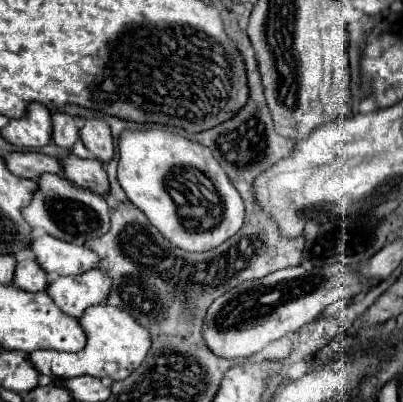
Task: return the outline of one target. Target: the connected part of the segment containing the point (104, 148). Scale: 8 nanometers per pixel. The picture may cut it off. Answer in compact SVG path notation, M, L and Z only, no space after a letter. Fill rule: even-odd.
M97 116L83 118L83 126L79 130L79 136L87 150L97 158L97 160L109 160L115 154L115 144L113 136L109 130L109 124Z

